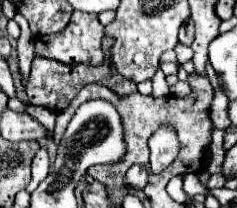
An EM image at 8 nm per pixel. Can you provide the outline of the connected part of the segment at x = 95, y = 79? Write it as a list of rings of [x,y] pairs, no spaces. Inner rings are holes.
[[[103,37],[103,51],[105,51],[105,61],[101,65],[63,65],[57,63],[53,59],[45,59],[45,57],[35,57],[33,59],[33,67],[31,67],[31,77],[29,83],[25,87],[29,103],[31,105],[41,105],[47,107],[51,111],[63,111],[67,109],[67,105],[71,103],[71,99],[75,99],[75,95],[89,83],[101,83],[111,87],[117,95],[129,95],[133,91],[137,91],[137,85],[131,83],[129,79],[123,79],[123,75],[119,75],[119,71],[115,71],[115,65],[111,63],[111,37]]]

